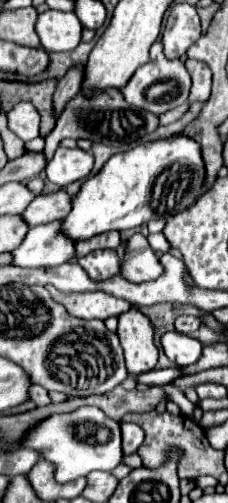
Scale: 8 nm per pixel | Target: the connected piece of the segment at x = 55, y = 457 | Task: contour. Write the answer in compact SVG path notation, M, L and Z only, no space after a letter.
M82 406L72 414L54 414L32 428L22 442L22 446L34 448L42 454L42 458L50 460L56 466L56 480L70 482L80 476L88 476L94 470L110 472L122 462L122 434L120 422L104 416L100 408Z

